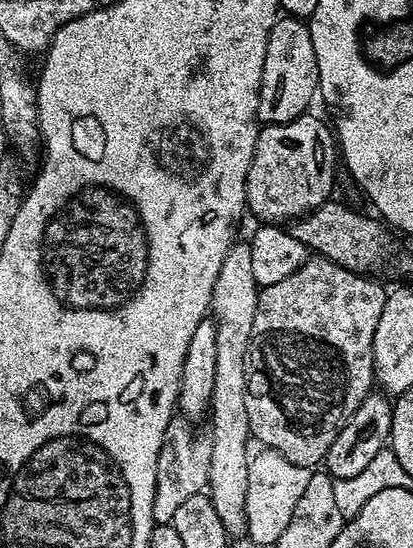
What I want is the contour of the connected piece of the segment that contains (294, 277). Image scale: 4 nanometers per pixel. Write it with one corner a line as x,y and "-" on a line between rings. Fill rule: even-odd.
315,254
302,264
289,278
281,278
281,282
273,282
273,286
262,289
257,302
257,310
253,314
253,330
251,340
247,344
247,357
245,358
245,410
249,410
249,426
252,437
260,440
263,448
272,448
280,452
289,462
299,468
308,470
322,465
329,454
329,446
333,446
333,438
341,434
347,425
347,420
361,406
361,402
371,395
375,384
375,363
373,362
373,340
377,334
377,322
381,318
381,310
385,310
388,289
382,288
375,280
370,280
370,275
350,272
337,266
332,260
326,260
321,255

